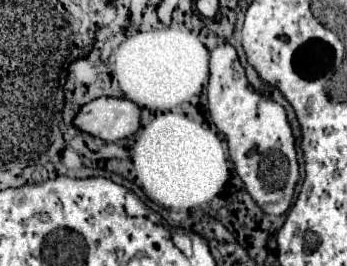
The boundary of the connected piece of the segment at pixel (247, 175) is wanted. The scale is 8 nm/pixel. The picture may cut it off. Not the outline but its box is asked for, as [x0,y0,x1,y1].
[208,45,300,215]

